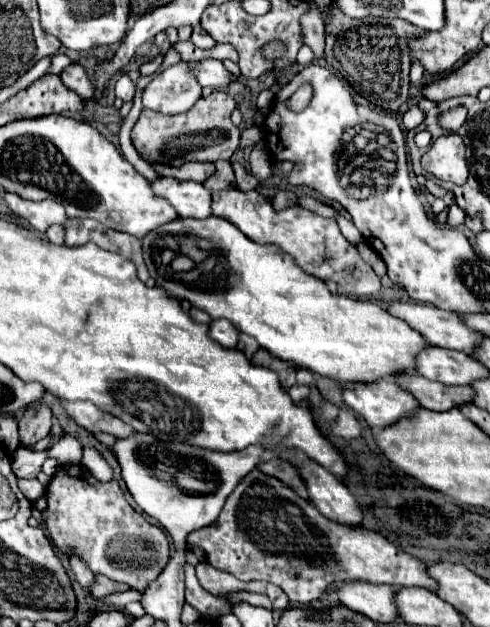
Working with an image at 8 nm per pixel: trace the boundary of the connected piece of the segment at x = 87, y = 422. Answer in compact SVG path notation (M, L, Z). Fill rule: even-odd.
M62 401L62 405L68 411L68 415L90 433L110 433L114 437L130 437L130 433L134 433L130 425L126 425L110 413L96 409L88 401Z

